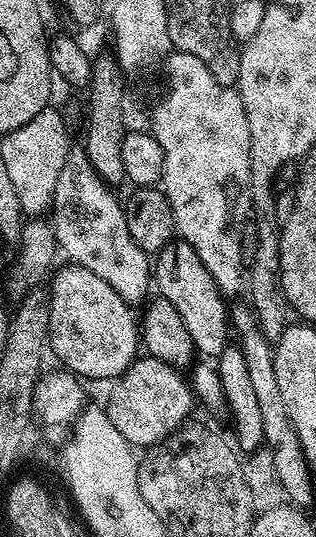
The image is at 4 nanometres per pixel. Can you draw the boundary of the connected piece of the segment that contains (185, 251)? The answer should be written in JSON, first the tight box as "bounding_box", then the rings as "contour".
{"bounding_box":[152,240,232,358],"contour":[[[175,240],[167,244],[163,250],[158,251],[156,261],[152,266],[152,278],[156,283],[157,293],[180,312],[180,320],[184,320],[184,328],[188,328],[188,336],[192,336],[192,344],[199,355],[206,354],[209,357],[217,358],[222,349],[227,346],[228,337],[226,333],[231,333],[232,327],[228,321],[228,302],[218,291],[216,280],[212,280],[212,275],[208,268],[204,268],[200,256],[196,256],[196,248],[192,244],[181,240]]]}

